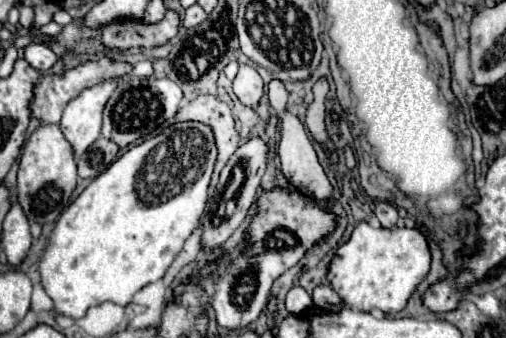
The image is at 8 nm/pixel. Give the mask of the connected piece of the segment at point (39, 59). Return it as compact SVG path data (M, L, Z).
M31 42L27 48L25 48L25 60L39 72L49 72L53 68L53 64L57 62L57 54L45 46L45 44L39 44L39 42Z

